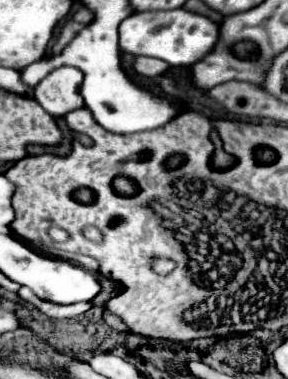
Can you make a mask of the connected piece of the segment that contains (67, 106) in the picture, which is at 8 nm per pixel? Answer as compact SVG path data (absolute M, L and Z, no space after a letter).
M62 66L48 74L36 88L34 98L52 116L66 116L74 108L82 106L80 86L84 74L78 68Z

